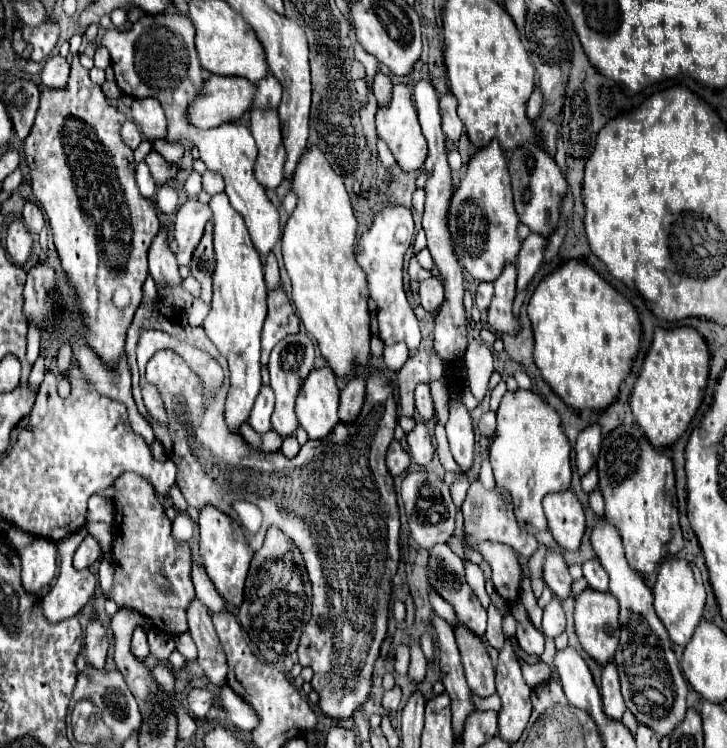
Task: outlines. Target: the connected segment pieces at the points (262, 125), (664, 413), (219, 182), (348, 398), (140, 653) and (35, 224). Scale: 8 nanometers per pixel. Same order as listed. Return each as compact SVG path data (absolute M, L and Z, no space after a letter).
M252 110L250 132L258 146L256 178L266 188L276 188L284 180L286 152L282 146L282 124L276 110Z
M688 326L674 330L658 328L654 332L652 346L644 358L644 364L640 368L640 374L630 396L634 420L644 430L654 448L668 448L688 428L690 420L694 418L704 398L708 366L710 366L708 346L694 328Z
M206 170L202 174L202 190L210 196L218 194L218 192L224 192L224 178L218 174L218 172L210 172Z
M356 374L346 382L346 386L340 392L340 422L354 422L358 412L362 410L364 402L364 376Z
M136 628L132 634L132 654L140 660L144 660L148 656L148 640L146 640L146 632L142 628Z
M26 200L24 210L22 210L22 218L24 218L24 222L32 234L40 234L42 228L46 226L44 212L40 210L40 206L34 200Z

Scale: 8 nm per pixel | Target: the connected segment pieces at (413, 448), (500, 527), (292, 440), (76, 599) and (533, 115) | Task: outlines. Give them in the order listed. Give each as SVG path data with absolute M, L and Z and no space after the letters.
M424 422L416 424L412 432L408 432L408 446L410 446L410 456L418 466L428 466L434 458L434 444L430 438L430 432Z
M480 480L472 482L470 488L468 488L468 496L462 504L462 512L464 512L464 538L470 542L470 544L482 544L486 540L490 542L502 542L502 544L508 544L512 546L524 560L530 558L534 554L534 550L538 548L538 542L536 538L516 522L514 514L512 514L512 506L504 504L502 498L500 498L500 492L506 492L506 490L496 490L496 492L490 492L482 486Z
M290 434L290 438L284 438L284 442L282 442L282 454L286 454L288 458L292 458L292 456L298 454L298 450L300 450L300 444L296 440L296 434Z
M83 526L77 532L66 537L66 540L56 542L56 548L60 554L60 574L58 574L56 584L50 588L50 592L42 598L42 610L50 624L58 624L66 618L76 616L84 608L84 604L88 604L96 594L96 576L90 570L76 570L72 565L74 550L87 535L87 528Z
M534 88L532 96L528 100L528 118L530 118L530 122L534 122L538 118L540 110L542 110L542 92L538 88Z

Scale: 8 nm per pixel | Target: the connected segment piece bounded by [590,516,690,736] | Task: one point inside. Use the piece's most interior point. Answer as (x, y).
(653, 688)

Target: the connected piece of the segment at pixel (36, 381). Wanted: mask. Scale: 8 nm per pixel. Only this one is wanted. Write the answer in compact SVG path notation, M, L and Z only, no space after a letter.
M40 349L39 357L33 365L29 376L29 385L31 391L37 393L41 382L45 376L45 357L44 350Z

